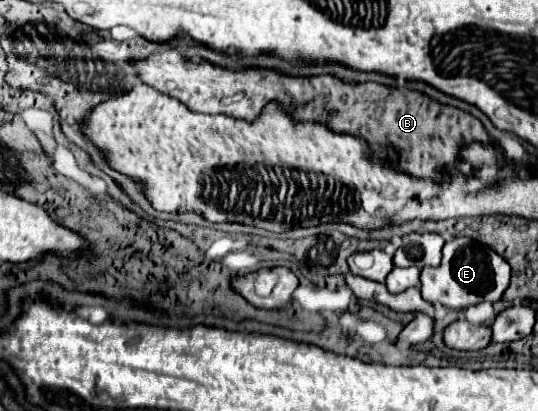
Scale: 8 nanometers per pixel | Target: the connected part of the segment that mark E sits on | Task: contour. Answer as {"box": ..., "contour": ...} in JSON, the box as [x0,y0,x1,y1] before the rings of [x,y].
{"box":[421,237,511,309],"contour":[[[455,237],[443,247],[441,267],[425,267],[421,271],[421,295],[429,303],[441,303],[451,309],[467,309],[481,301],[499,301],[509,287],[511,267],[487,245],[481,245],[469,237]]]}

